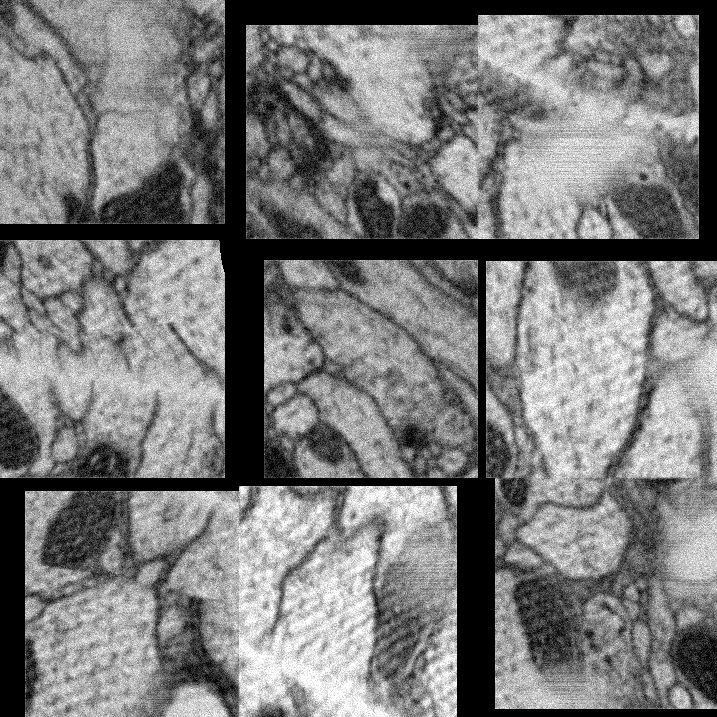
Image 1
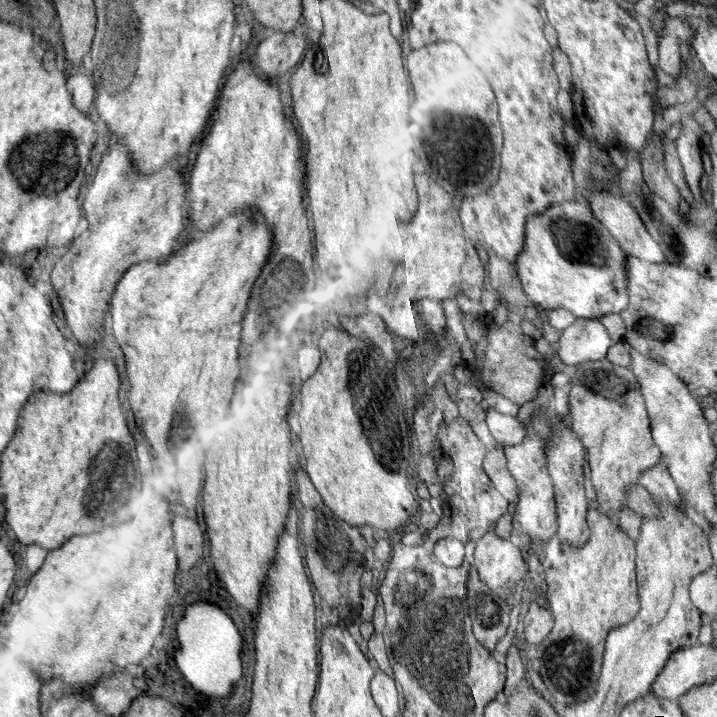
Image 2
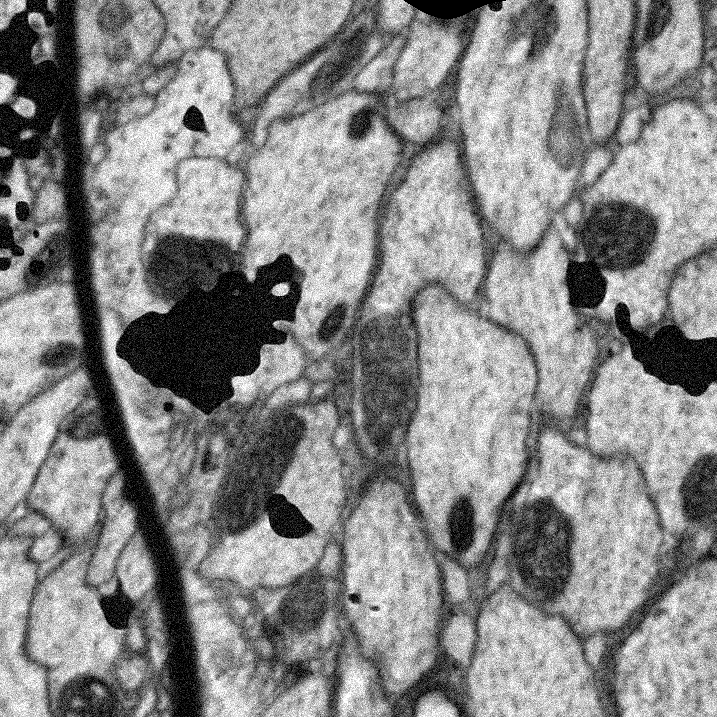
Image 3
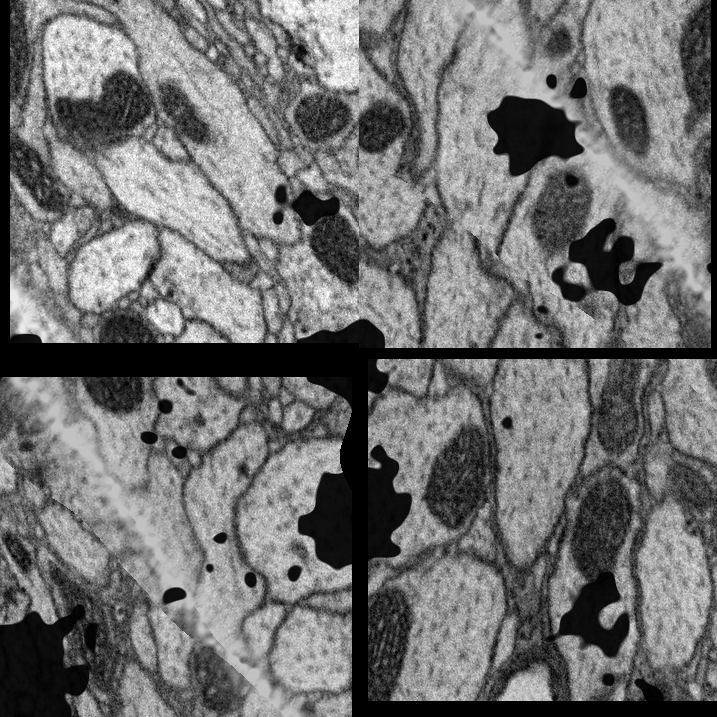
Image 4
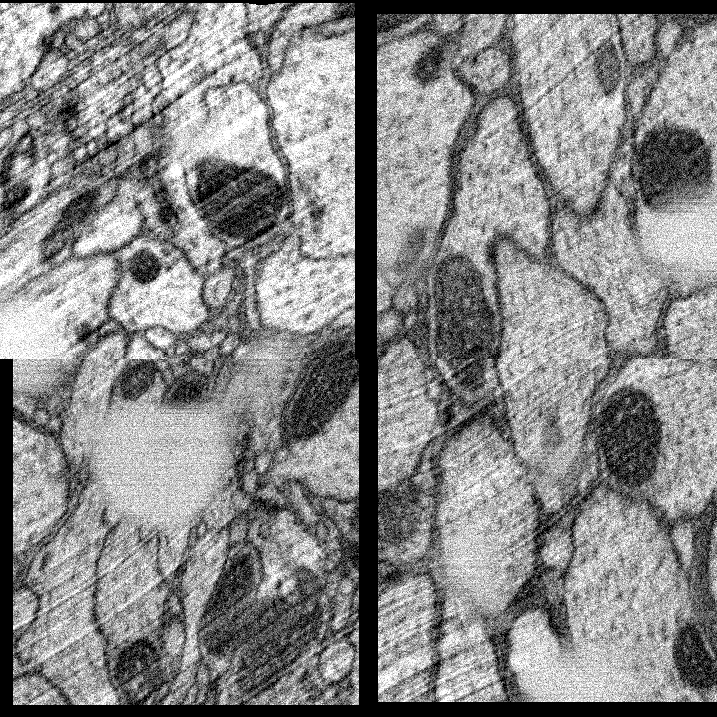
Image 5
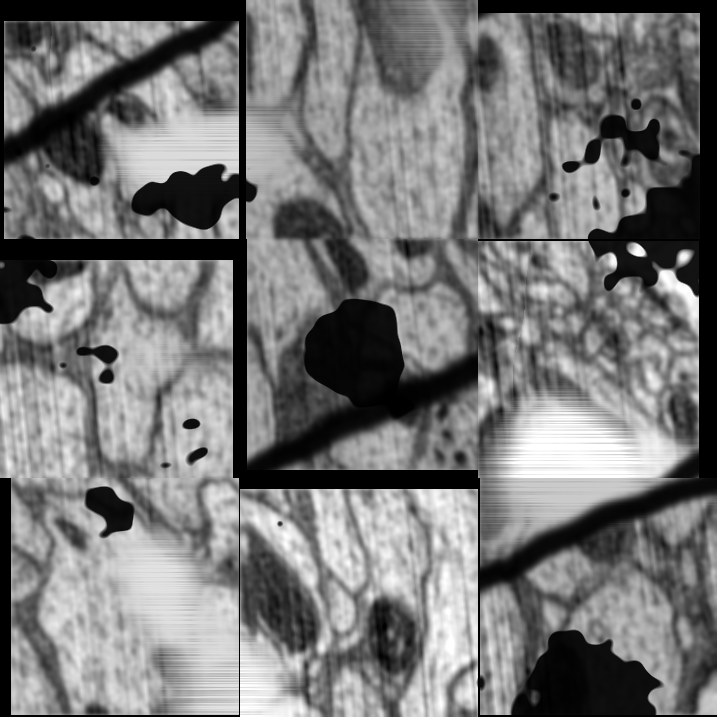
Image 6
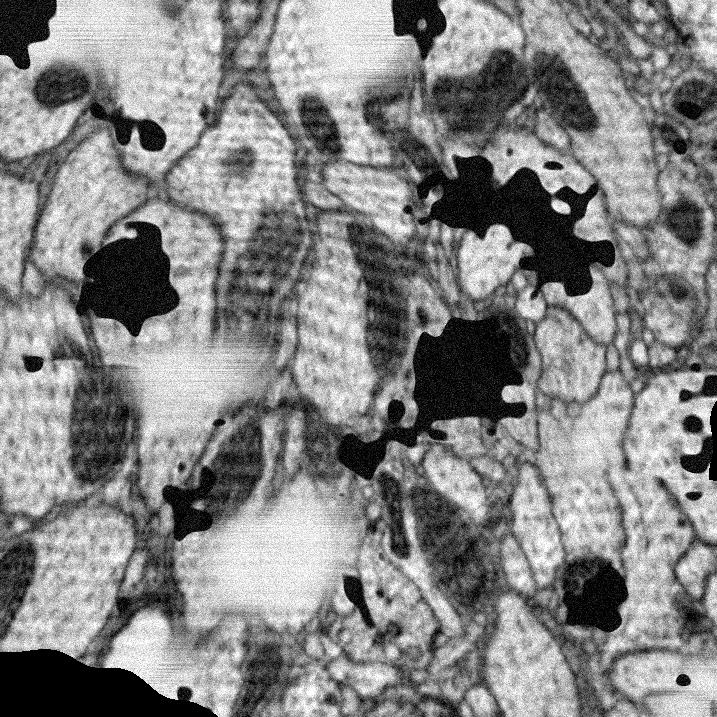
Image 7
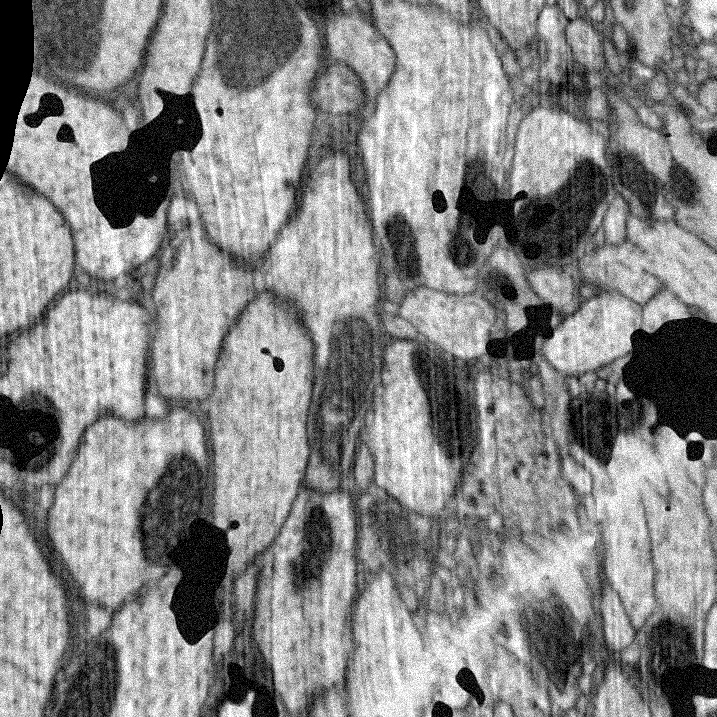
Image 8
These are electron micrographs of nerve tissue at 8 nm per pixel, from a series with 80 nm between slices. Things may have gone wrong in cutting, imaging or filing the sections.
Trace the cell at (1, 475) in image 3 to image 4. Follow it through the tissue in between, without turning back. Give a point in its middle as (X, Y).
(204, 290)

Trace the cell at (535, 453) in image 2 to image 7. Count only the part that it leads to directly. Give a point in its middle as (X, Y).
(532, 522)

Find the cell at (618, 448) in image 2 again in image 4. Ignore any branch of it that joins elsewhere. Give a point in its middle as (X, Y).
(195, 410)

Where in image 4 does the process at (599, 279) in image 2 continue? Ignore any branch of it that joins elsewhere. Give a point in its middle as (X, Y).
(113, 266)

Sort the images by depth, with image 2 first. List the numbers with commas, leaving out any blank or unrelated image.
2, 3, 5, 1, 6, 8, 7, 4

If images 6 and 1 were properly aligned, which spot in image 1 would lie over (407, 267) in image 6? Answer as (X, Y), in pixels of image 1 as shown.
(571, 487)

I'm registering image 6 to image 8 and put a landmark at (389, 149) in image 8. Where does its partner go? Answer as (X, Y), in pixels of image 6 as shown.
(64, 631)

